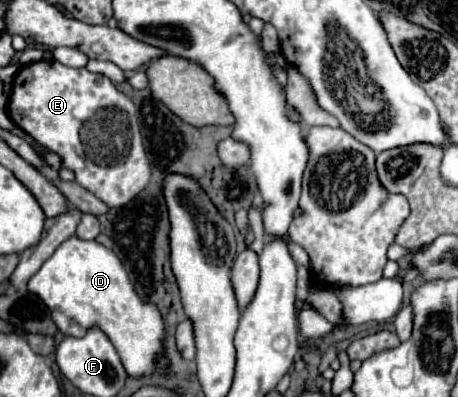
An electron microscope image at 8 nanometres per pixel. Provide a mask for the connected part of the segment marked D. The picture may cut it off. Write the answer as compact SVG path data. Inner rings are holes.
M70 236L28 280L28 288L52 310L52 320L66 336L82 338L90 326L98 326L118 350L130 378L154 374L154 370L158 370L158 374L170 372L172 364L164 352L162 338L166 338L166 328L160 310L134 294L134 284L126 268L118 262L118 256L102 244Z

